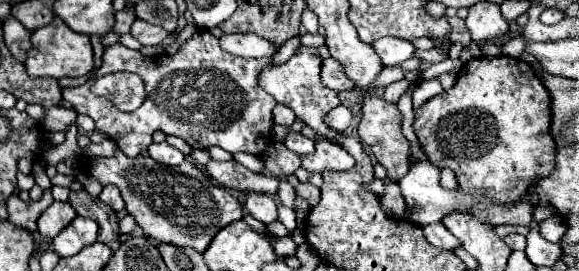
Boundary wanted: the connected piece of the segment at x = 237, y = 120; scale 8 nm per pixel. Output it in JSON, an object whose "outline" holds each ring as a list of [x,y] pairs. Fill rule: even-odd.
{"outline":[[[195,30],[193,38],[185,42],[173,56],[143,56],[139,50],[113,44],[105,46],[101,60],[101,68],[83,86],[61,90],[63,100],[67,100],[79,114],[91,116],[97,132],[119,144],[127,156],[139,156],[143,150],[147,150],[155,130],[183,138],[191,148],[207,150],[211,146],[219,146],[231,154],[249,152],[261,156],[273,140],[271,112],[277,102],[257,84],[259,70],[271,66],[273,56],[239,58],[221,50],[219,40],[207,30]],[[117,70],[137,72],[141,76],[147,92],[141,108],[133,112],[121,112],[107,98],[99,98],[91,92],[91,84],[97,78]]]}

